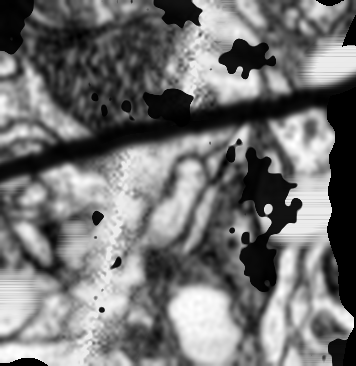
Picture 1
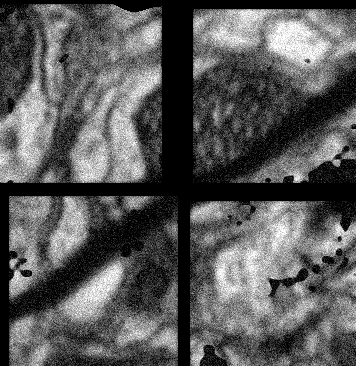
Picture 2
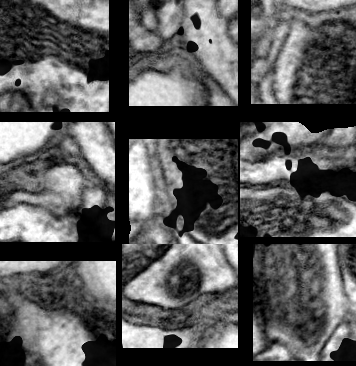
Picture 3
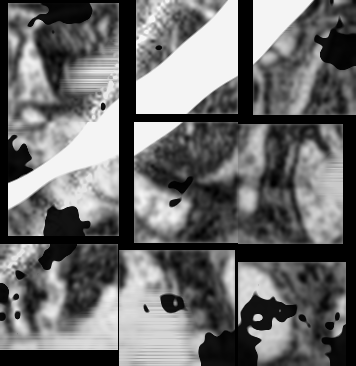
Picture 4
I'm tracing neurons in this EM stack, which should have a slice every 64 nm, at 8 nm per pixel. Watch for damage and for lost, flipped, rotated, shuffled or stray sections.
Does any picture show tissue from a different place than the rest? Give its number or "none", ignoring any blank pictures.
none

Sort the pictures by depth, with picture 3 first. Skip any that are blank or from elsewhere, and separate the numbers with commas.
3, 4, 2, 1

